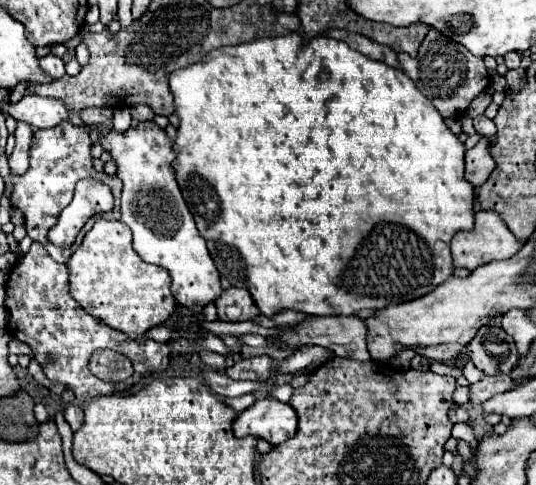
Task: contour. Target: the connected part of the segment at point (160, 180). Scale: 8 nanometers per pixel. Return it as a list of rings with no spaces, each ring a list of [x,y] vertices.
[[[139,121],[137,127],[131,127],[123,133],[107,131],[101,137],[103,149],[111,155],[117,165],[117,177],[123,181],[123,197],[121,197],[121,221],[133,231],[133,251],[151,265],[159,265],[169,271],[171,275],[171,293],[175,301],[183,307],[189,307],[193,313],[201,313],[205,305],[213,303],[221,293],[221,281],[215,263],[205,247],[205,241],[197,233],[195,219],[181,195],[181,189],[175,179],[175,171],[171,167],[175,159],[173,141],[167,137],[165,129],[151,121]]]

